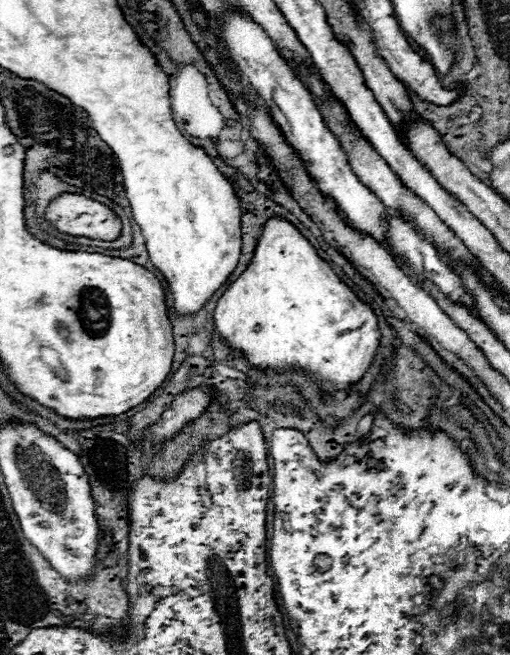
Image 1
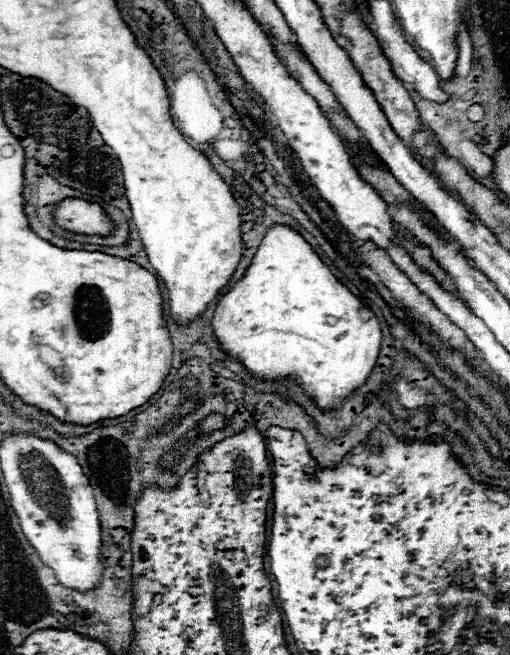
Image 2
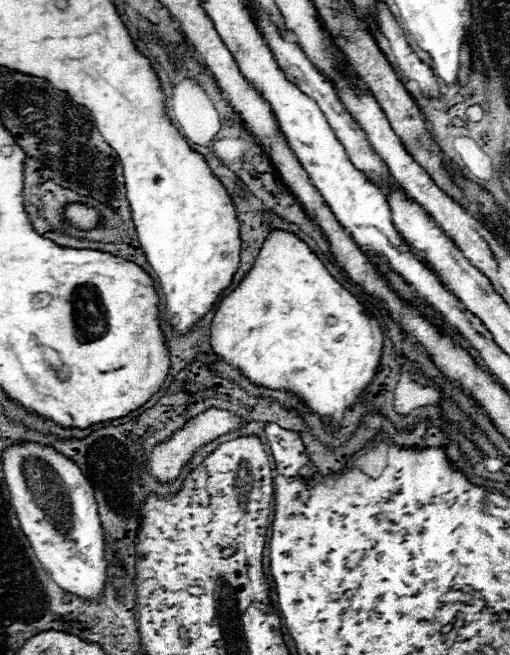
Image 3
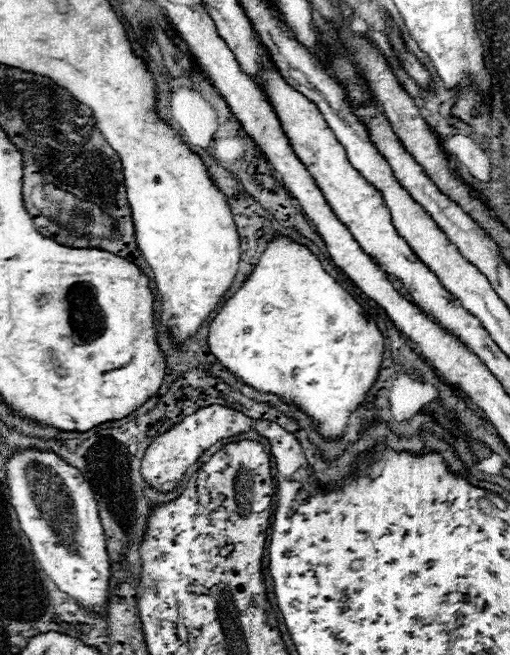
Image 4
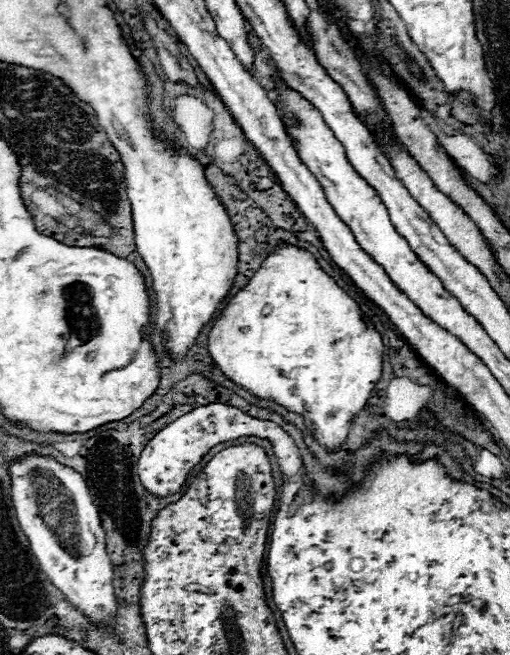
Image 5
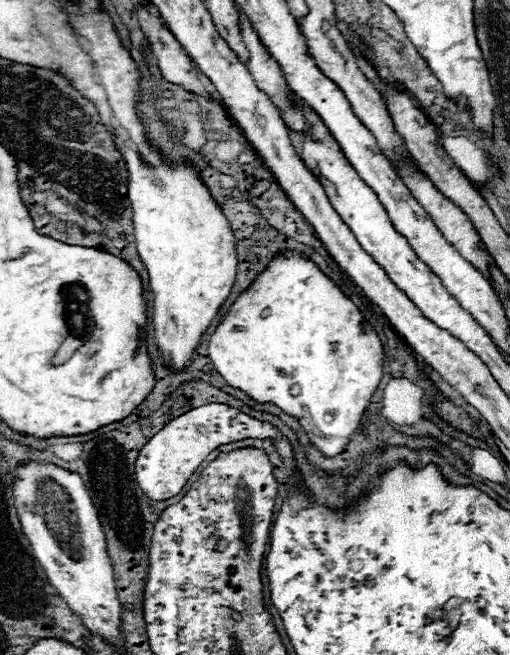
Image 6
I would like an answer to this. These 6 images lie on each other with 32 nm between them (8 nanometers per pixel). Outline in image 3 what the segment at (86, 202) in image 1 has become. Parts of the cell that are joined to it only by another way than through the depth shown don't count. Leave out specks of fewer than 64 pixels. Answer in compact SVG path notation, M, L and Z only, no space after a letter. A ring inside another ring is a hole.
M72 204L68 206L66 210L66 218L70 220L72 226L78 226L78 228L94 228L98 224L98 212L92 210L92 208L86 208L82 204Z

